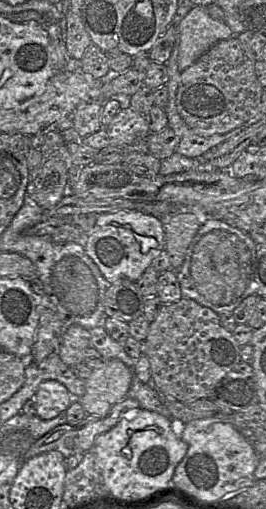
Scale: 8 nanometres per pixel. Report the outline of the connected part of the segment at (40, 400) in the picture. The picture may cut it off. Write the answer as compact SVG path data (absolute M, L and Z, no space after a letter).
M56 380L42 381L33 397L36 415L43 420L50 420L66 412L73 397L67 388Z

